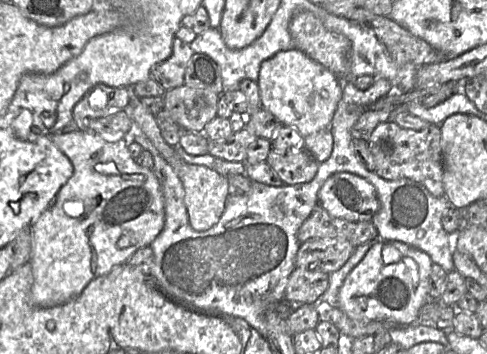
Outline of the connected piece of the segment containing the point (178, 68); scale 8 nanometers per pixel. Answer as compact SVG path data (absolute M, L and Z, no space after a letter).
M175 37L170 57L152 69L150 78L155 79L165 90L183 85L186 66L194 53L188 43Z

